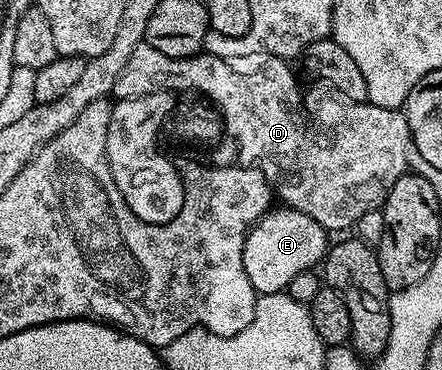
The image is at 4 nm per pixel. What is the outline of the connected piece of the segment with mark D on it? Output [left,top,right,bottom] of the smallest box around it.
[111,41,411,233]

